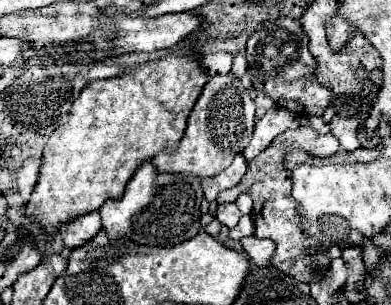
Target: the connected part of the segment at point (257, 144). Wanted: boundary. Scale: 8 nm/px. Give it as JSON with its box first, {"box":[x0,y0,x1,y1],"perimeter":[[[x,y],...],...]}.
{"box":[244,108,300,160],"perimeter":[[[270,108],[254,126],[254,134],[250,144],[244,148],[244,158],[252,160],[256,154],[260,154],[268,142],[272,142],[278,134],[282,134],[288,128],[298,128],[300,126],[300,116],[286,110],[286,108]]]}

